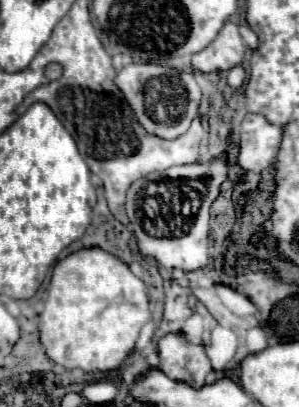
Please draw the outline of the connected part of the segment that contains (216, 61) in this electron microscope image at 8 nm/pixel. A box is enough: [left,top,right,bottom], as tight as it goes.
[191,22,247,72]

